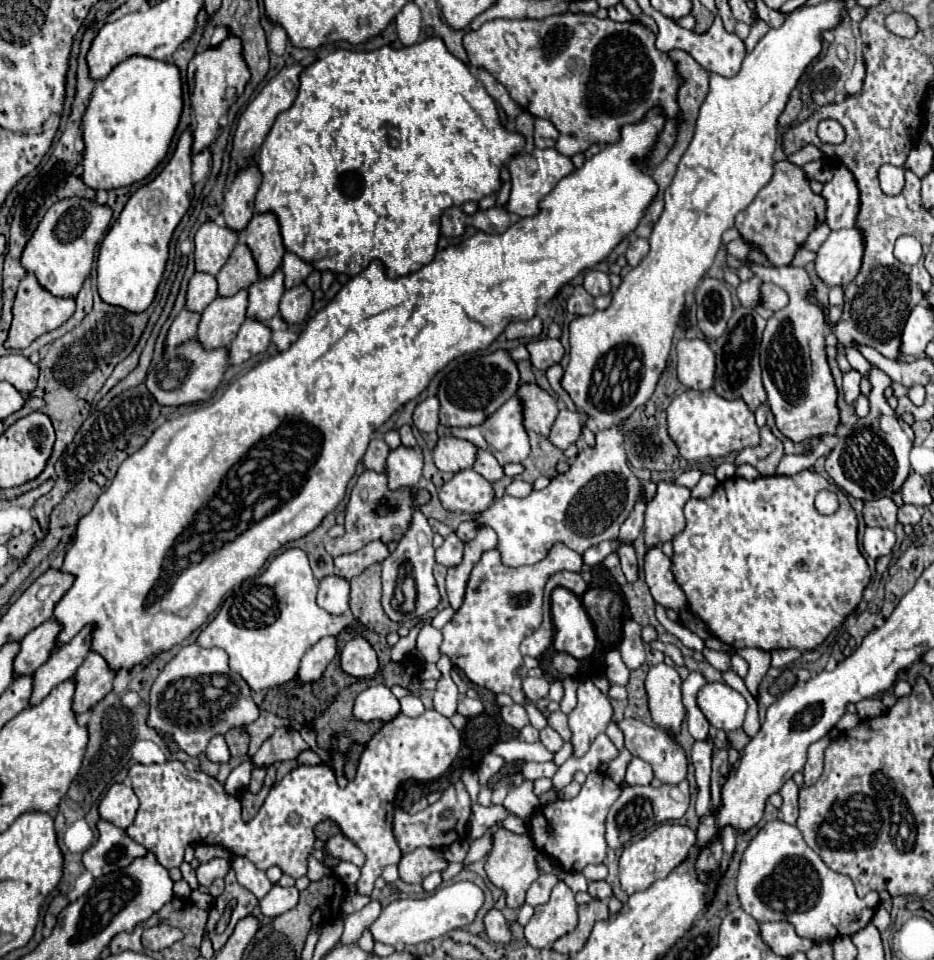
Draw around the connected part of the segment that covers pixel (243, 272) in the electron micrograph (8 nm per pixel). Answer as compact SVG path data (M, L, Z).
M239 243L235 245L223 269L217 273L217 295L233 297L237 291L247 289L257 279L259 279L259 273L257 273L253 255L247 245Z

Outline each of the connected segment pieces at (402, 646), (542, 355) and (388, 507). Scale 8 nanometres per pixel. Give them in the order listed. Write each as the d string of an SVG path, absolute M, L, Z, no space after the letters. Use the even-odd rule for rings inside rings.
M419 621L413 629L411 629L411 633L407 635L407 637L403 637L403 639L399 639L397 641L397 645L393 647L393 653L391 653L391 661L393 663L399 663L399 661L403 661L403 657L415 647L415 637L417 637L417 633L419 633L419 629L423 627L424 622Z
M535 339L527 343L527 351L531 353L531 363L537 369L547 369L553 363L559 363L563 357L563 345L559 343L559 339Z
M363 471L351 489L349 503L345 509L345 535L337 539L327 539L325 549L329 555L343 555L355 553L373 539L401 539L403 533L409 529L413 513L431 501L431 493L427 489L415 487L399 487L395 491L387 485L387 473Z

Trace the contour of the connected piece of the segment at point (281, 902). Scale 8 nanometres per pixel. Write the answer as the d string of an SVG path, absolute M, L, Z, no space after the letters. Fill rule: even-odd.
M273 885L273 889L259 901L261 913L267 917L277 917L289 909L293 909L299 901L297 887L281 887Z

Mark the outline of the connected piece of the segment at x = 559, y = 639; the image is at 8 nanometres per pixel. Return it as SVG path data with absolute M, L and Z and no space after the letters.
M557 587L551 595L551 615L553 615L553 649L559 653L569 653L575 659L589 657L597 647L595 629L587 617L579 597L565 587Z

